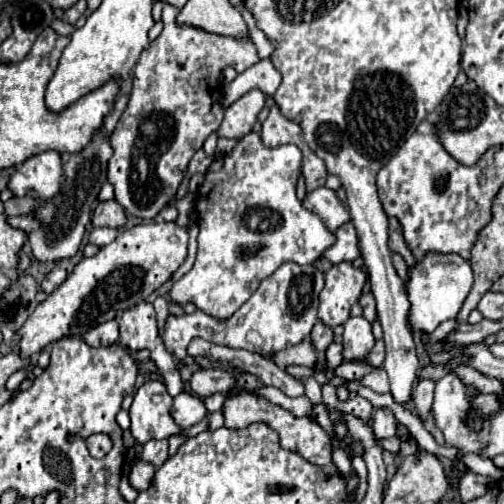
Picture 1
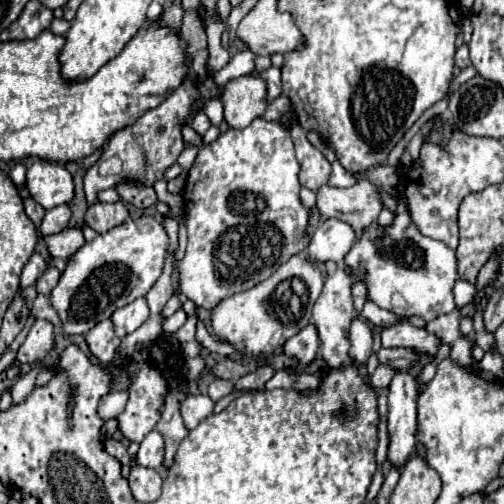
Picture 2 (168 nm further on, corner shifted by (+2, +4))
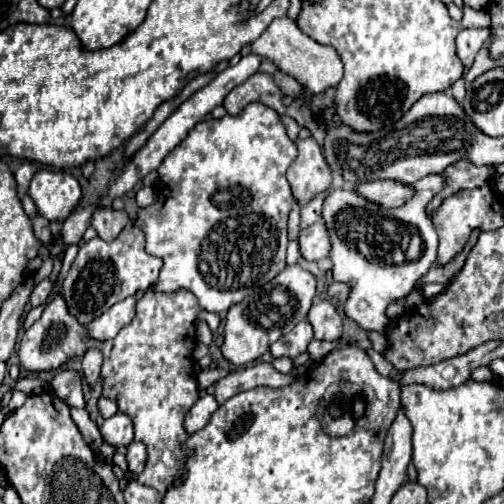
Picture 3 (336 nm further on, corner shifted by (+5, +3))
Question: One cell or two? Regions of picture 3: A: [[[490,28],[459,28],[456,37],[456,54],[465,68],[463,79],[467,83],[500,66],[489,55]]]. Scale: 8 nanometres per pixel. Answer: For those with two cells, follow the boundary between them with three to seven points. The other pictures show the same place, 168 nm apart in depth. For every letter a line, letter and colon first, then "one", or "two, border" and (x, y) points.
A: two, border (488, 41), (477, 51), (473, 62), (465, 69)

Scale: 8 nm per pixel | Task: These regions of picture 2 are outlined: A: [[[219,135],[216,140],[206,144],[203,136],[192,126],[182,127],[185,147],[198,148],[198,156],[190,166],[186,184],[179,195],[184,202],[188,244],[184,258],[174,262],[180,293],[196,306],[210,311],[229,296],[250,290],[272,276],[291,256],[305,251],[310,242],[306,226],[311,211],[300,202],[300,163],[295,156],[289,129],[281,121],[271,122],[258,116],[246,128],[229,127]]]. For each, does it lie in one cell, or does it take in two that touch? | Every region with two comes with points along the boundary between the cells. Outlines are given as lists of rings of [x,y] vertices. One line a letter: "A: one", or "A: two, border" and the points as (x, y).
A: one

